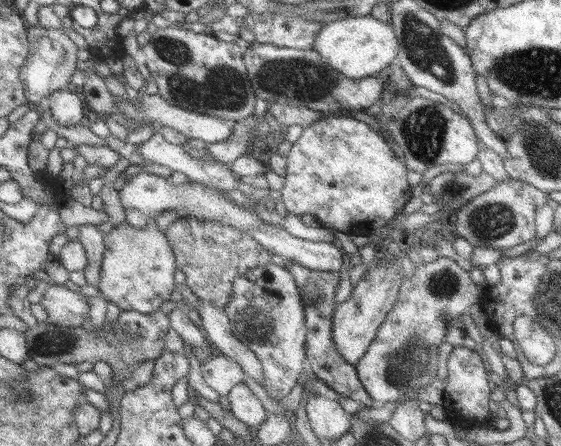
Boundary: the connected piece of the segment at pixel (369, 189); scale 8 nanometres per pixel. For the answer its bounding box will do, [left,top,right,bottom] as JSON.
[280,117,412,235]

